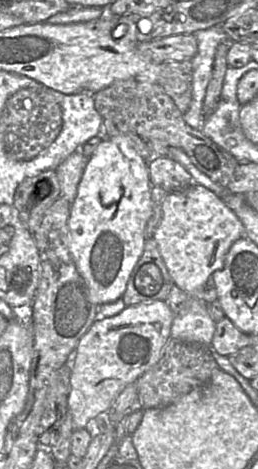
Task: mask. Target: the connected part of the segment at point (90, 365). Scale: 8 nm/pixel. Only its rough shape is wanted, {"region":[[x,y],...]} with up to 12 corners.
{"region":[[167,301],[97,318],[72,356],[73,432],[107,411],[171,339]]}

